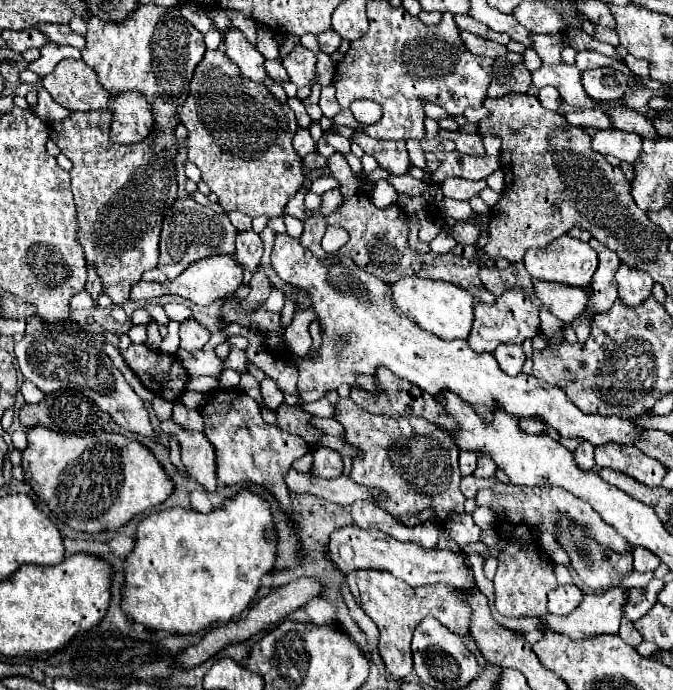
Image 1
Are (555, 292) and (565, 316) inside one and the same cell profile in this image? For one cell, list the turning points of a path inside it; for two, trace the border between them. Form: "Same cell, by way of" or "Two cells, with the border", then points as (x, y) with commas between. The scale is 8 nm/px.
Same cell, by way of (563, 304)

